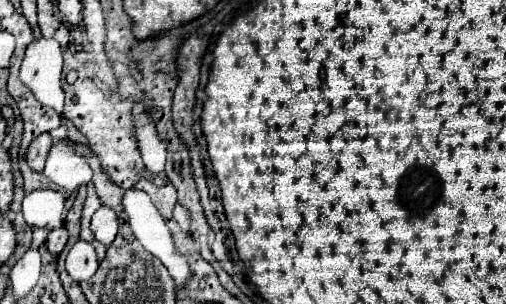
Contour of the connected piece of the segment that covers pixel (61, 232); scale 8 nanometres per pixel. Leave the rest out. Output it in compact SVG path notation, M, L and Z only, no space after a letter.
M65 227L53 229L53 231L49 233L49 237L47 237L47 249L49 249L53 255L59 255L59 253L63 251L67 239L69 239L69 233L67 233Z

